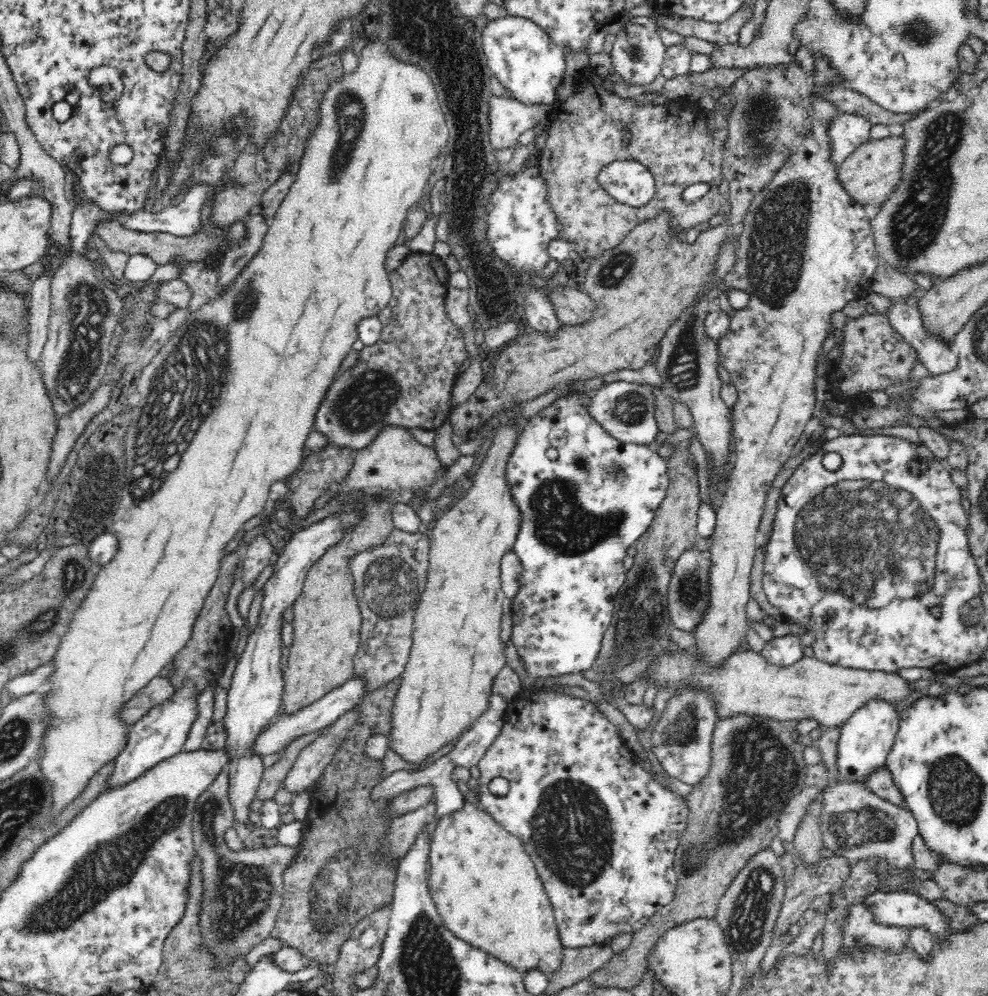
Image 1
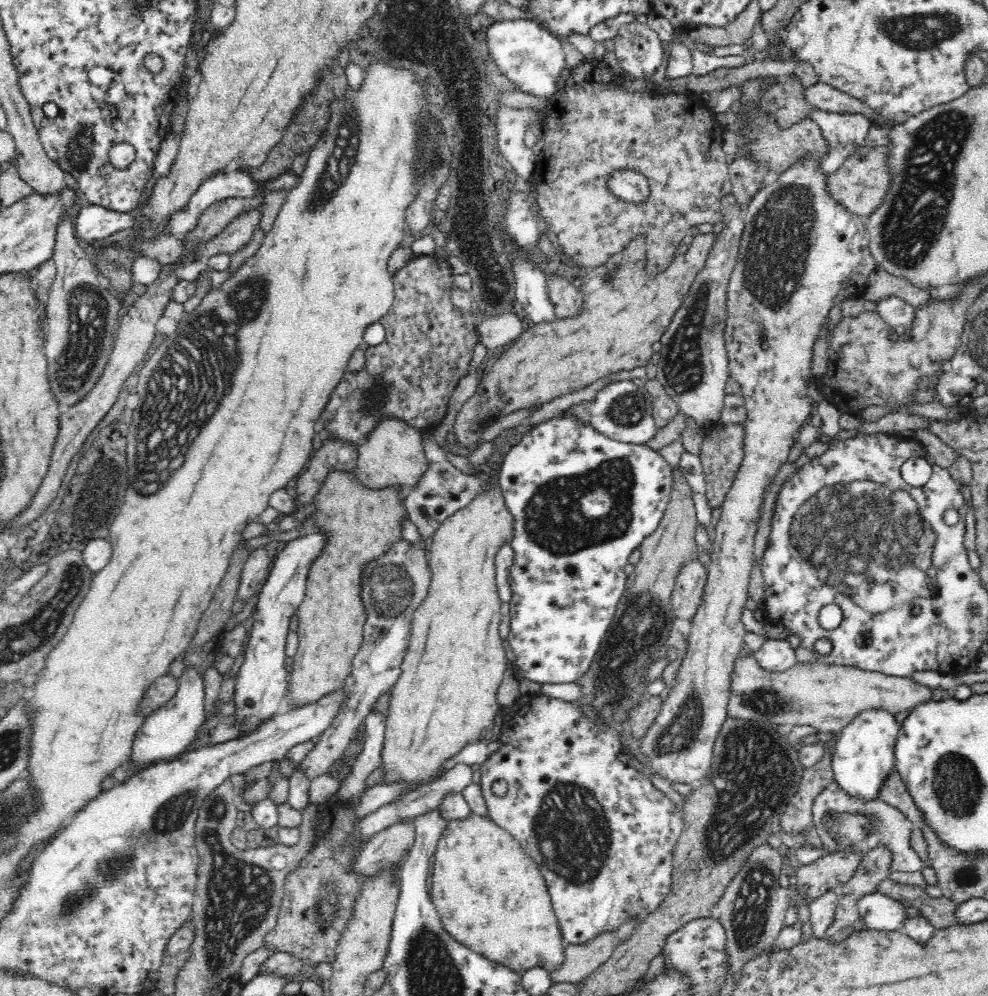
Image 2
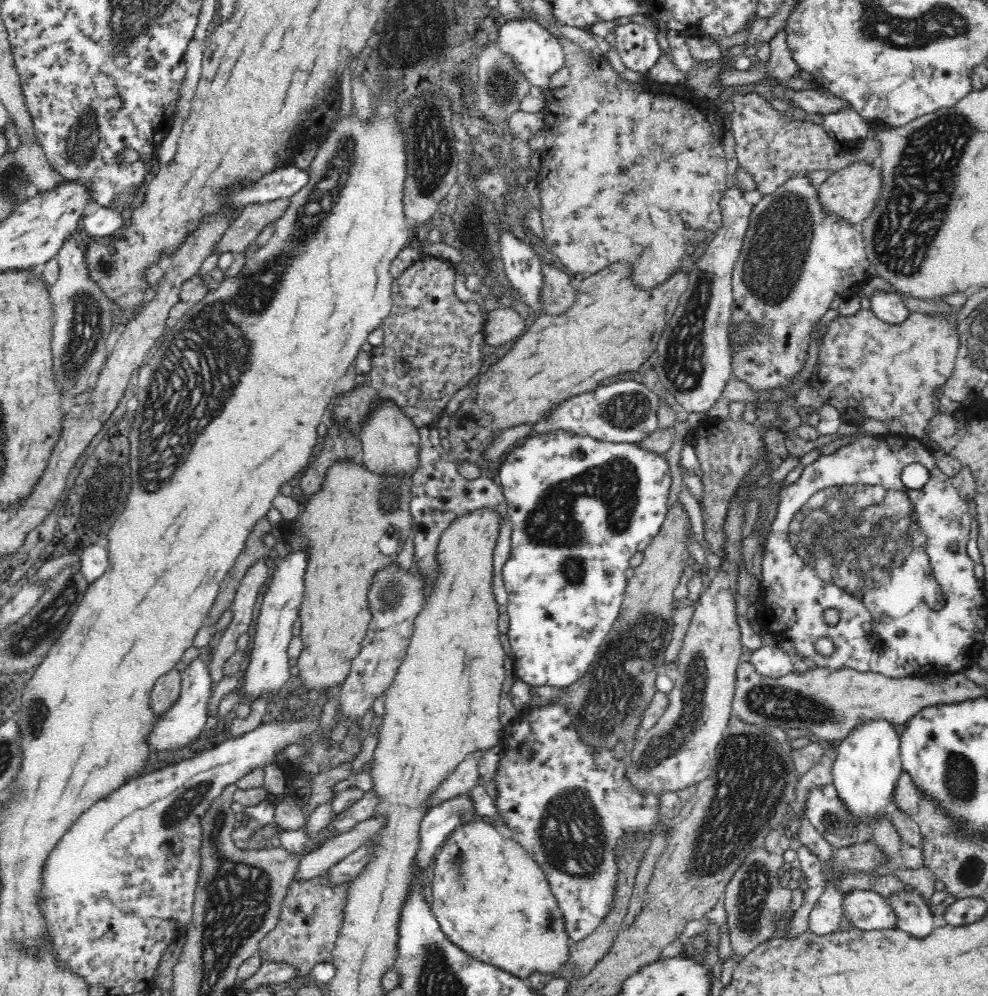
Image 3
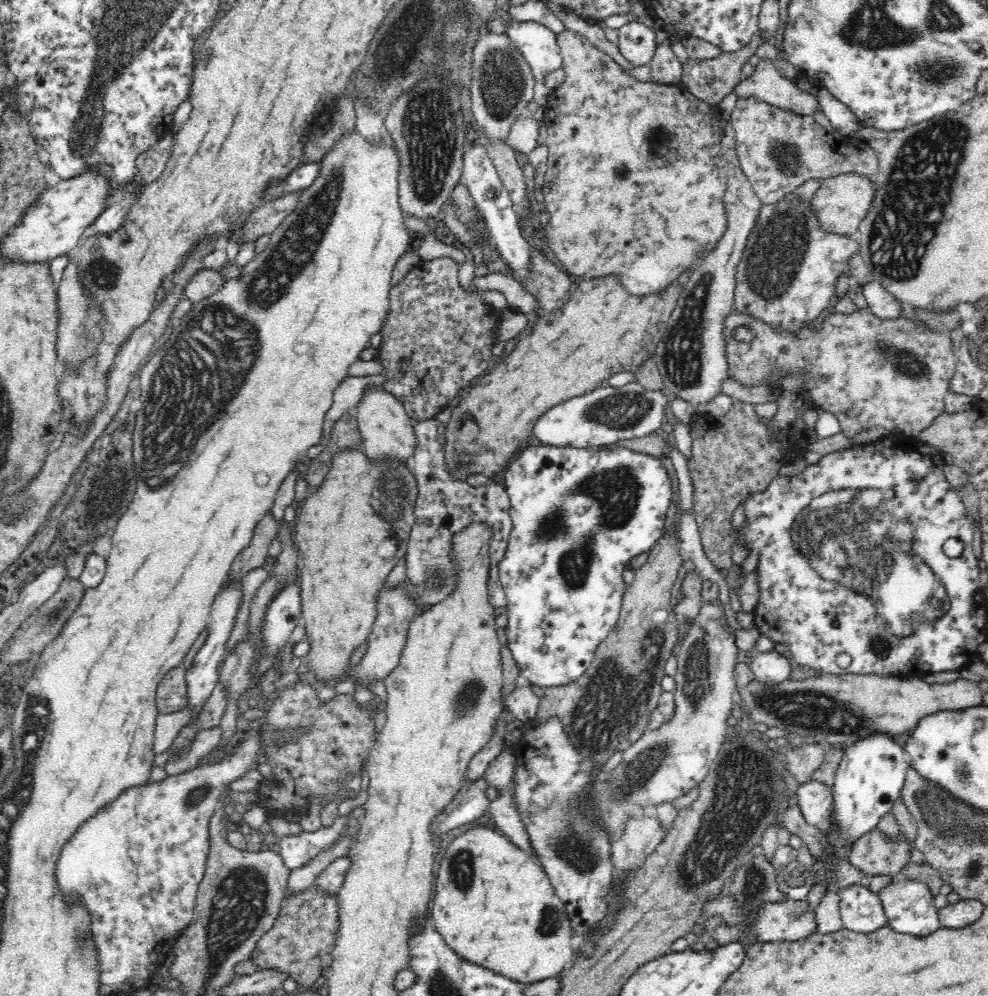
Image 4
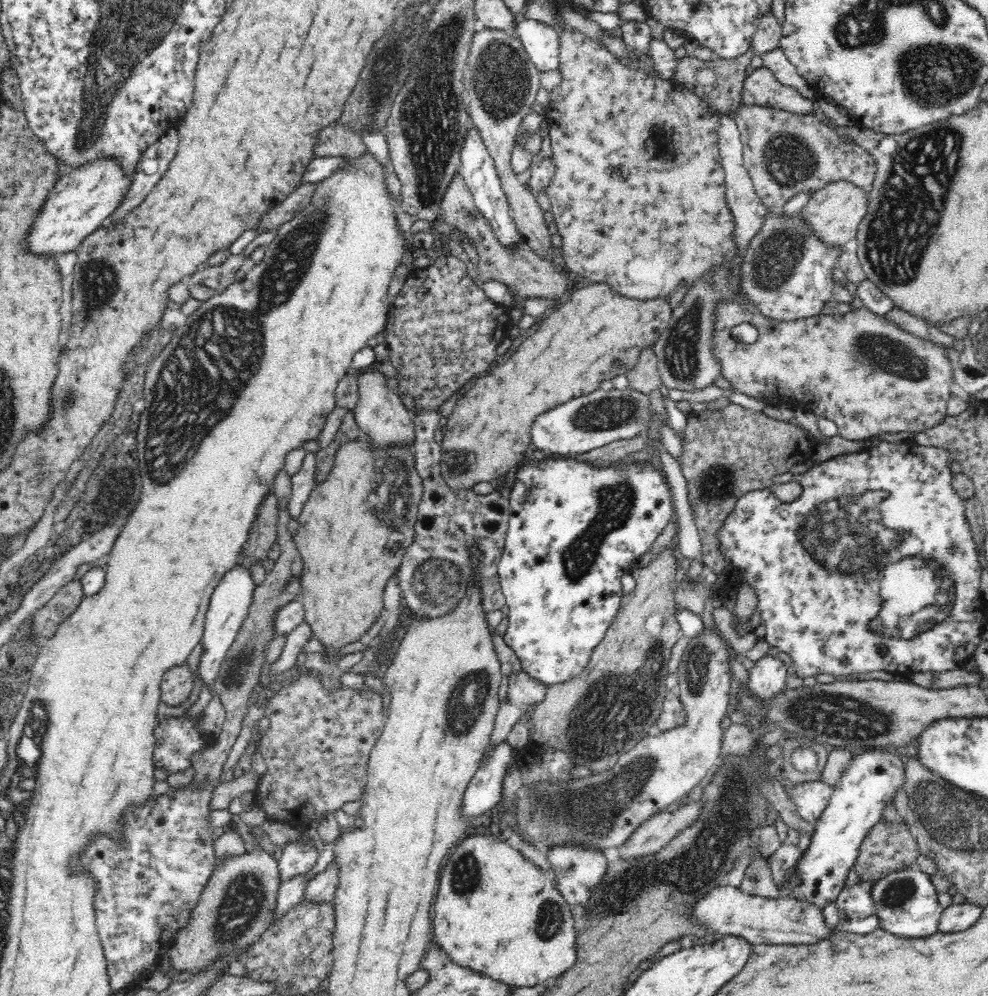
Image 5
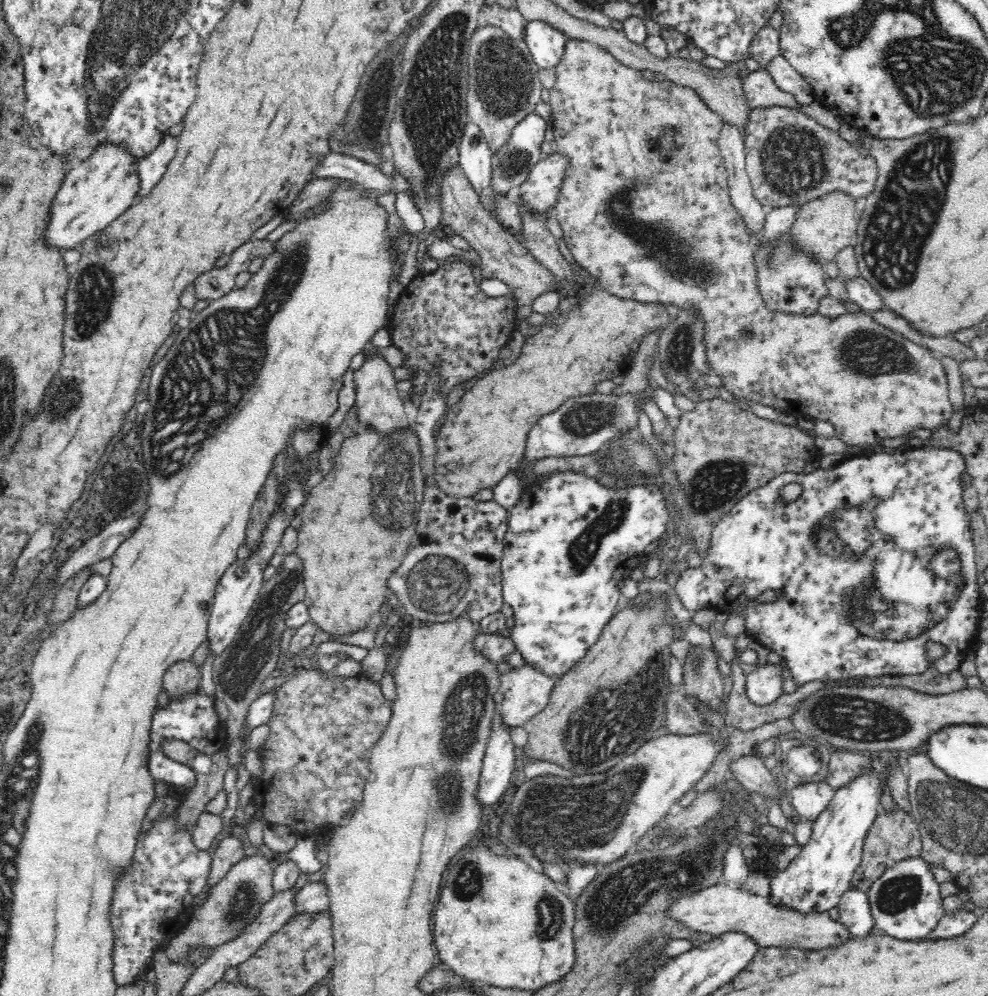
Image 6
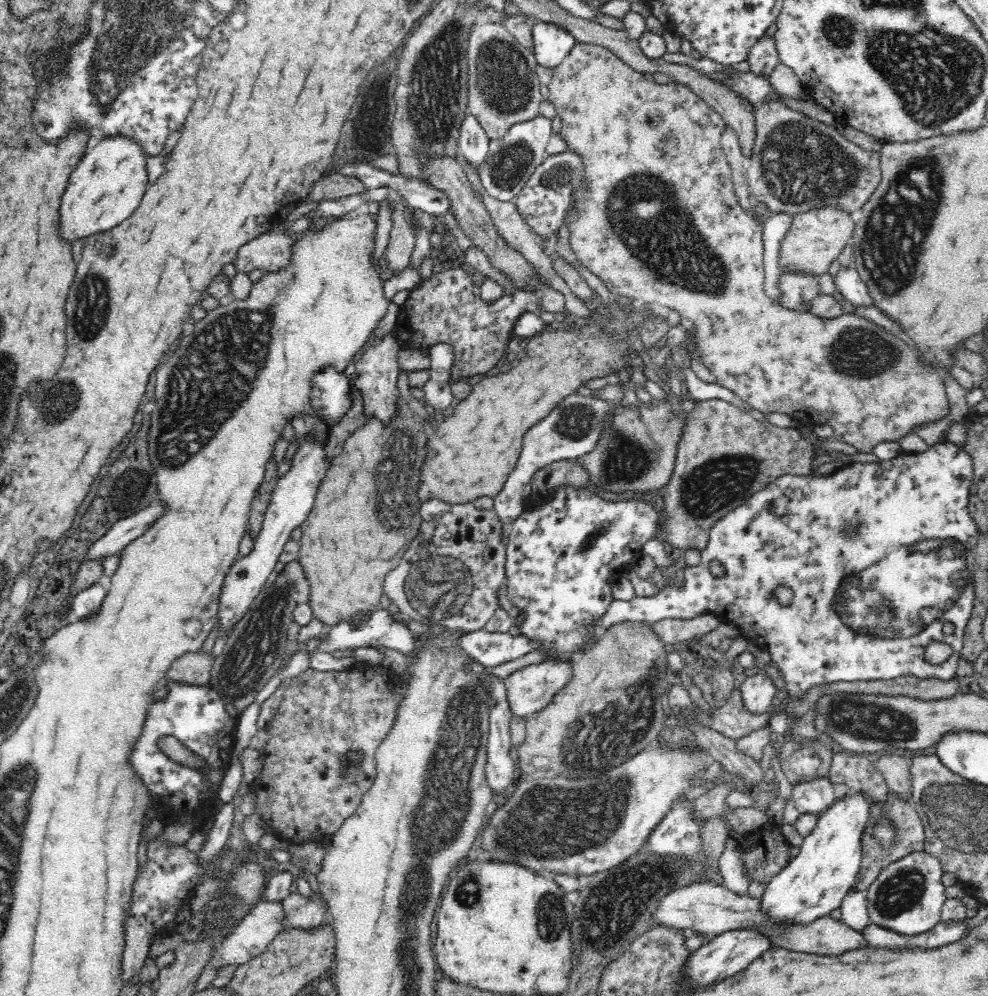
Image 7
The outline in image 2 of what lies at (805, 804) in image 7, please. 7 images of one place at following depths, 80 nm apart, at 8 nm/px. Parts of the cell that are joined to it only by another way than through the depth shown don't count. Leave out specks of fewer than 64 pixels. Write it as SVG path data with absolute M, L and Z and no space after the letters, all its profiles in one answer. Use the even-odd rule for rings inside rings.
M836 781L828 784L814 800L812 818L824 849L831 853L839 851L863 854L874 848L885 848L891 856L890 872L918 872L924 866L910 844L910 836L915 824L906 815L884 802L880 797L864 799L860 795L852 797Z

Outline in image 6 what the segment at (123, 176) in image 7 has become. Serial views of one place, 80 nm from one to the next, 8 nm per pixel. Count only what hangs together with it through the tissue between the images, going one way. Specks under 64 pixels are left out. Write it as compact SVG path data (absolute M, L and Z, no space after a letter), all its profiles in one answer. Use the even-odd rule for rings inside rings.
M104 144L91 158L65 173L62 186L49 206L50 216L41 236L43 242L53 248L72 250L89 236L110 226L134 203L140 190L136 166L137 160L126 151Z

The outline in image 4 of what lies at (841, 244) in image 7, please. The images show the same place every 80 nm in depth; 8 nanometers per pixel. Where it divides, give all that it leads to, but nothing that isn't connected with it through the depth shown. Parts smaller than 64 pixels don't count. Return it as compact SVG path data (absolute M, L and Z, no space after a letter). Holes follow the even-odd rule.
M848 172L834 178L824 179L824 183L816 190L811 203L812 209L821 220L821 226L829 232L852 235L859 230L864 218L875 202L875 180L869 178L866 173Z

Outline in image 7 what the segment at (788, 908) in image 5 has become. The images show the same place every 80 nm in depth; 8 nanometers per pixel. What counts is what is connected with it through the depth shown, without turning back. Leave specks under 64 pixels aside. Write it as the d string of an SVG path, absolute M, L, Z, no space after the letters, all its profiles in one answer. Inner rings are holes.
M711 882L686 886L666 894L660 900L656 921L660 921L663 926L678 929L692 928L709 937L729 930L753 930L761 934L772 947L821 955L838 954L866 943L862 933L856 932L840 920L830 918L829 915L812 919L807 923L776 921L764 909L761 897L754 898L748 893L738 894L728 889L726 885Z

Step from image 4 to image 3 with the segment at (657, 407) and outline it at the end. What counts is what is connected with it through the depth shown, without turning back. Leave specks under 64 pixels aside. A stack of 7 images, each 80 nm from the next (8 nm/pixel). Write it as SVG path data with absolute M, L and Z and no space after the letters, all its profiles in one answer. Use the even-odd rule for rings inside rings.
M634 380L599 385L584 394L570 397L547 417L534 423L533 433L552 427L564 427L575 434L588 434L605 442L630 443L636 445L649 438L657 428L658 399L654 391Z

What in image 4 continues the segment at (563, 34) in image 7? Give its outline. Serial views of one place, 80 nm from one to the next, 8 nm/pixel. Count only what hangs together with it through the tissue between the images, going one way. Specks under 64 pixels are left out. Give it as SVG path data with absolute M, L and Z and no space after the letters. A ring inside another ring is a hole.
M512 21L505 38L520 53L536 81L562 67L562 53L555 32L538 22Z

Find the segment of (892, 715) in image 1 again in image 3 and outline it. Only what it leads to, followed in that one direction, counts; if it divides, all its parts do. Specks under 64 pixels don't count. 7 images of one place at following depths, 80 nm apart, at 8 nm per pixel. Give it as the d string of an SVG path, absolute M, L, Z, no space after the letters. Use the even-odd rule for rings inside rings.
M868 717L861 719L856 726L853 726L844 738L835 744L835 759L832 766L833 783L836 787L838 796L844 799L848 809L854 813L856 820L862 819L864 823L876 813L888 809L891 803L891 794L898 779L902 774L902 766L899 753L899 737L896 726L888 721L887 718Z

